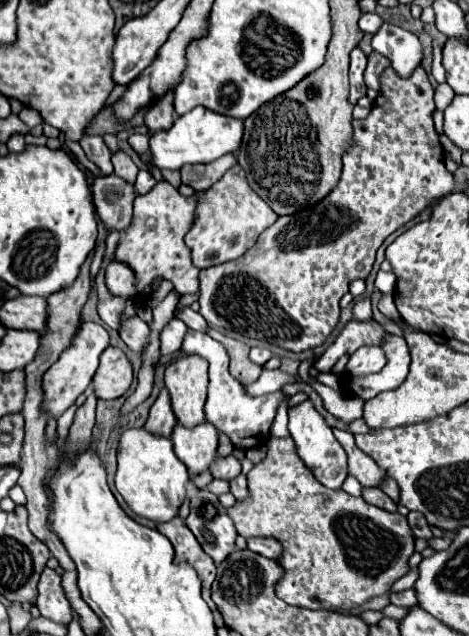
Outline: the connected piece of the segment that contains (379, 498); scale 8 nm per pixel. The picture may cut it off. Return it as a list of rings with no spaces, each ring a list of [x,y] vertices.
[[[365,488],[365,490],[363,490],[363,498],[365,498],[369,504],[377,506],[377,508],[383,508],[383,510],[387,510],[387,512],[397,512],[397,504],[395,504],[383,490],[379,490],[379,488]]]

